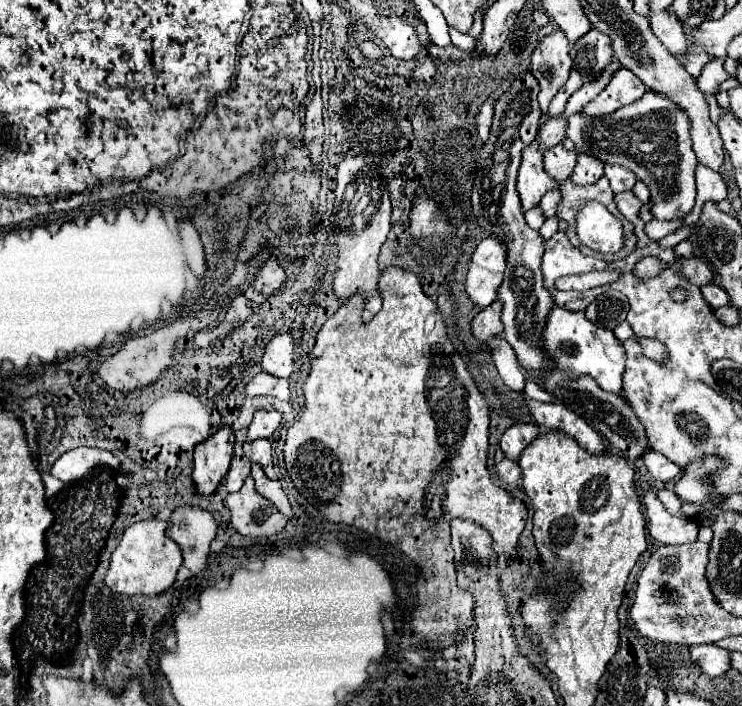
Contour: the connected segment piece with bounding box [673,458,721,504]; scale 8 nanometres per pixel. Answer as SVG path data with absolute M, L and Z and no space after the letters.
M705 458L701 462L695 462L689 466L689 470L683 474L683 478L673 486L675 494L683 500L683 502L703 502L709 496L711 486L701 478L707 472L715 472L721 468L721 460L719 458Z

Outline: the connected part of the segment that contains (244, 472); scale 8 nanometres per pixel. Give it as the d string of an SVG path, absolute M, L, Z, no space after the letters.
M245 428L239 430L239 432L235 432L235 452L233 452L233 458L231 458L229 472L227 472L227 476L223 478L223 484L225 484L225 488L227 488L229 492L241 490L245 478L249 476L251 462L243 456L243 450L241 450L245 438L247 438L247 430L245 430Z

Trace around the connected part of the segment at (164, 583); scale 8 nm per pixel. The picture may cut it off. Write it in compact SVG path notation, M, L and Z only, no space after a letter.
M151 518L135 522L123 532L119 546L111 554L111 566L105 576L105 584L111 592L119 596L155 596L165 592L175 582L175 574L183 564L183 556L179 546L167 538L167 528L167 522Z

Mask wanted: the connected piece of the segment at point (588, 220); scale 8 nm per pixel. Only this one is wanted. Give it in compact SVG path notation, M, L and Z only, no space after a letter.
M587 202L575 218L575 232L581 244L595 252L617 252L623 246L621 222L599 202Z

